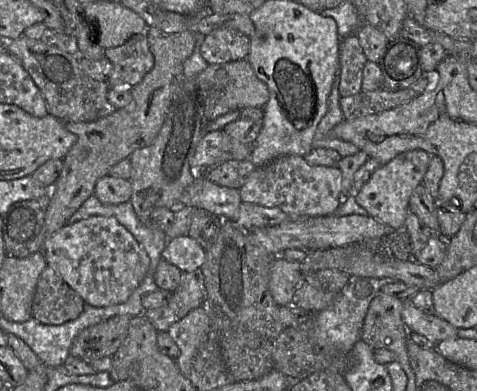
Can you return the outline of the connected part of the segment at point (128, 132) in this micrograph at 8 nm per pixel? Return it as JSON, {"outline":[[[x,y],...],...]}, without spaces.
{"outline":[[[147,27],[145,32],[148,37],[149,48],[154,55],[154,66],[139,83],[131,87],[131,103],[96,121],[64,122],[65,128],[77,136],[77,141],[63,158],[62,171],[50,192],[50,201],[46,209],[44,224],[39,235],[27,247],[28,255],[38,252],[45,239],[67,224],[69,218],[94,194],[96,183],[100,178],[109,174],[110,169],[115,164],[123,159],[129,158],[135,150],[150,145],[161,130],[171,105],[172,96],[182,78],[185,77],[183,63],[194,51],[196,34],[189,30],[165,32],[157,27]]]}

